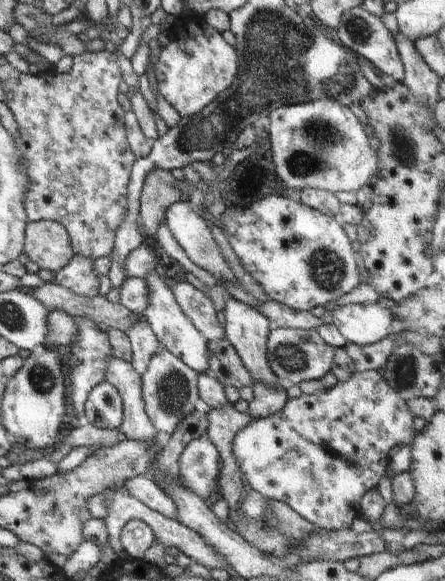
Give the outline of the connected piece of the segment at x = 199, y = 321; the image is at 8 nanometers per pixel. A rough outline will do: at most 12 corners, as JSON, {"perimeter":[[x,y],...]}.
{"perimeter":[[191,283],[169,287],[184,315],[208,340],[225,338],[217,310]]}

